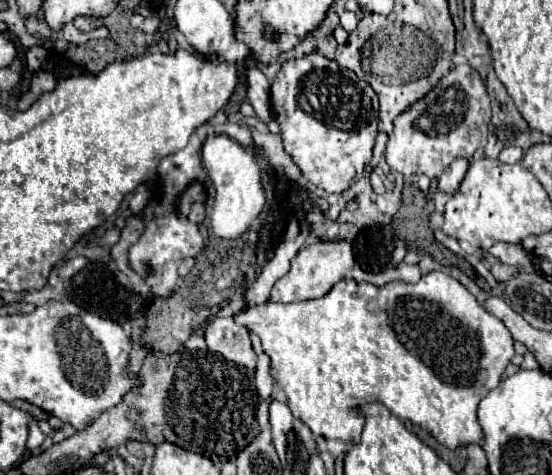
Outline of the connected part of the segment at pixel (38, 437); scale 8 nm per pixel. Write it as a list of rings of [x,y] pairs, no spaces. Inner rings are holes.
[[[31,420],[31,422],[29,422],[29,442],[27,442],[27,448],[29,448],[29,450],[35,450],[35,448],[41,446],[43,440],[45,440],[45,434],[39,430],[37,422]]]

